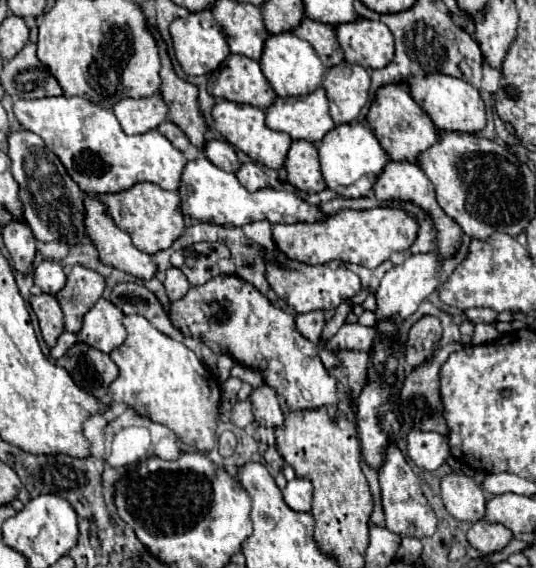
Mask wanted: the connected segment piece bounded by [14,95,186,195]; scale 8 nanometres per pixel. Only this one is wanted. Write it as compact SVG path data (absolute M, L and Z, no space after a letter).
M64 95L32 99L32 101L18 99L14 103L14 115L24 129L40 135L46 141L46 147L58 155L58 159L64 163L70 177L74 181L78 181L78 185L84 193L90 193L90 195L118 193L118 191L124 191L138 181L150 181L150 183L156 183L168 191L178 189L178 181L180 181L182 169L186 165L186 157L182 155L182 151L174 149L174 145L170 145L170 141L166 141L166 137L162 137L156 129L140 133L140 135L126 135L120 129L114 113L110 109L104 109L104 107L92 103L90 99L64 97Z

